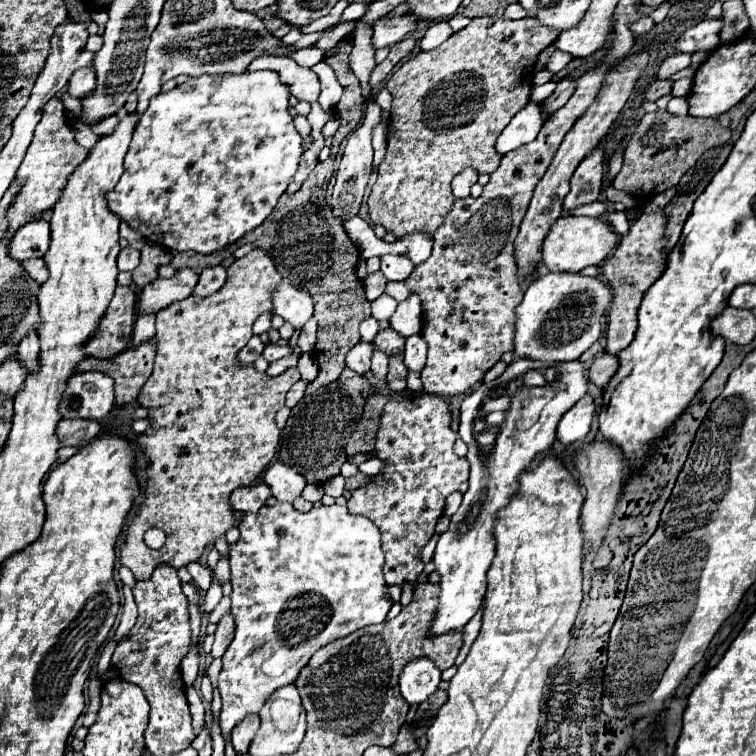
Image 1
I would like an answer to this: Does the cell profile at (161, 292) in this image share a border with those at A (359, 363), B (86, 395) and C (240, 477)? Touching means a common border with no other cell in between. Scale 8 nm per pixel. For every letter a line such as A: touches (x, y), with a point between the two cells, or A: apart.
A: apart
B: apart
C: touches (172, 302)

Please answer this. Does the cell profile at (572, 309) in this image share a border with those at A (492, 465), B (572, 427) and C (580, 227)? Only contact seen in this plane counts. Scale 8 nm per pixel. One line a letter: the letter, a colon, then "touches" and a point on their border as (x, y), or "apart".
A: touches (547, 360)
B: apart
C: touches (562, 271)

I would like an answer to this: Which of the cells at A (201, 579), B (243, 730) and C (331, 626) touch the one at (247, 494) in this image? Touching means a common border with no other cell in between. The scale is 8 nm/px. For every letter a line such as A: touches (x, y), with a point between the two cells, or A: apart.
A: apart
B: apart
C: touches (255, 511)

